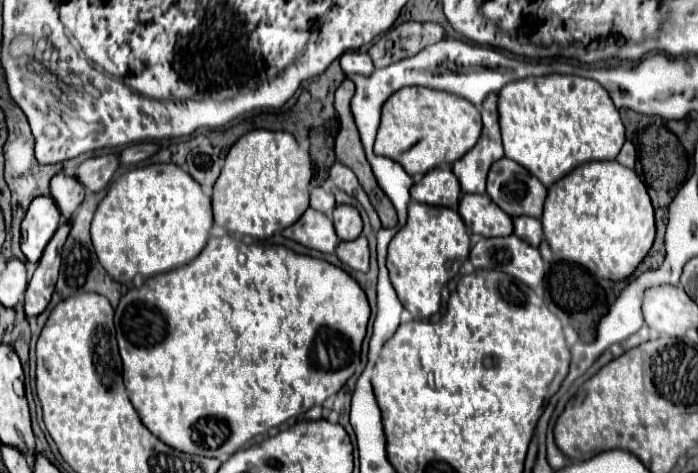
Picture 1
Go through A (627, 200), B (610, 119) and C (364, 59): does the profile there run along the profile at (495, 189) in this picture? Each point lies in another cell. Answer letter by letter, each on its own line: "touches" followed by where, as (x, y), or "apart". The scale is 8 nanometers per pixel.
A: touches (544, 202)
B: touches (528, 171)
C: apart

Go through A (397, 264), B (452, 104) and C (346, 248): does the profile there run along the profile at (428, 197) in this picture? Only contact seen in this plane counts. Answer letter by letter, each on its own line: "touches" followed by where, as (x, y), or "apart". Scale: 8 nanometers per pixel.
A: touches (434, 205)
B: touches (427, 171)
C: apart

